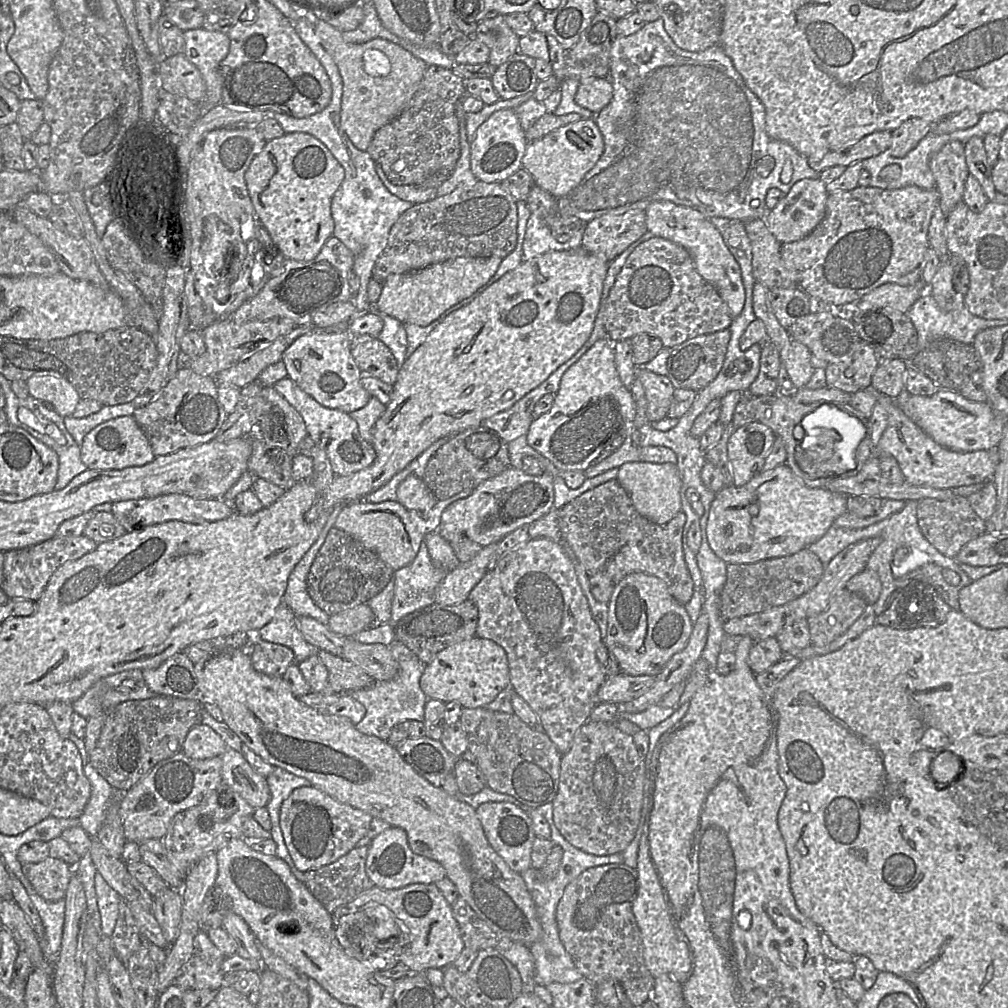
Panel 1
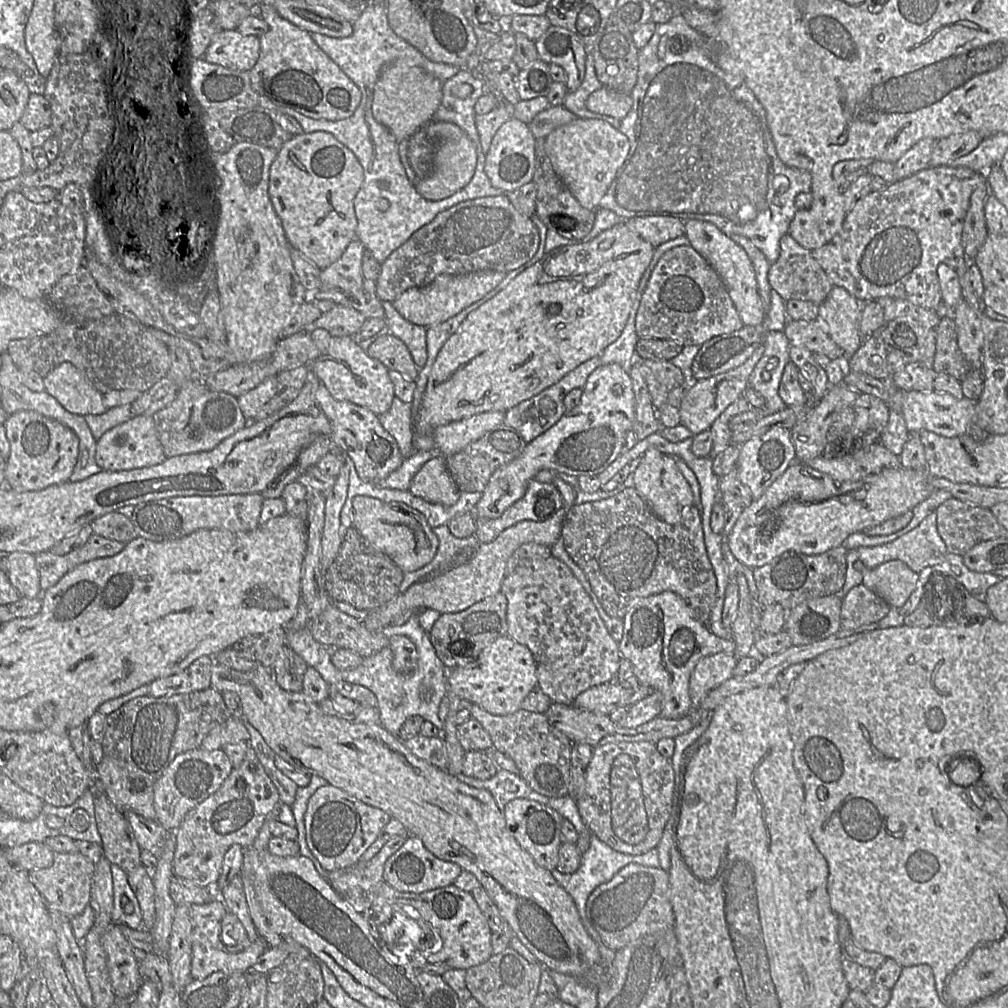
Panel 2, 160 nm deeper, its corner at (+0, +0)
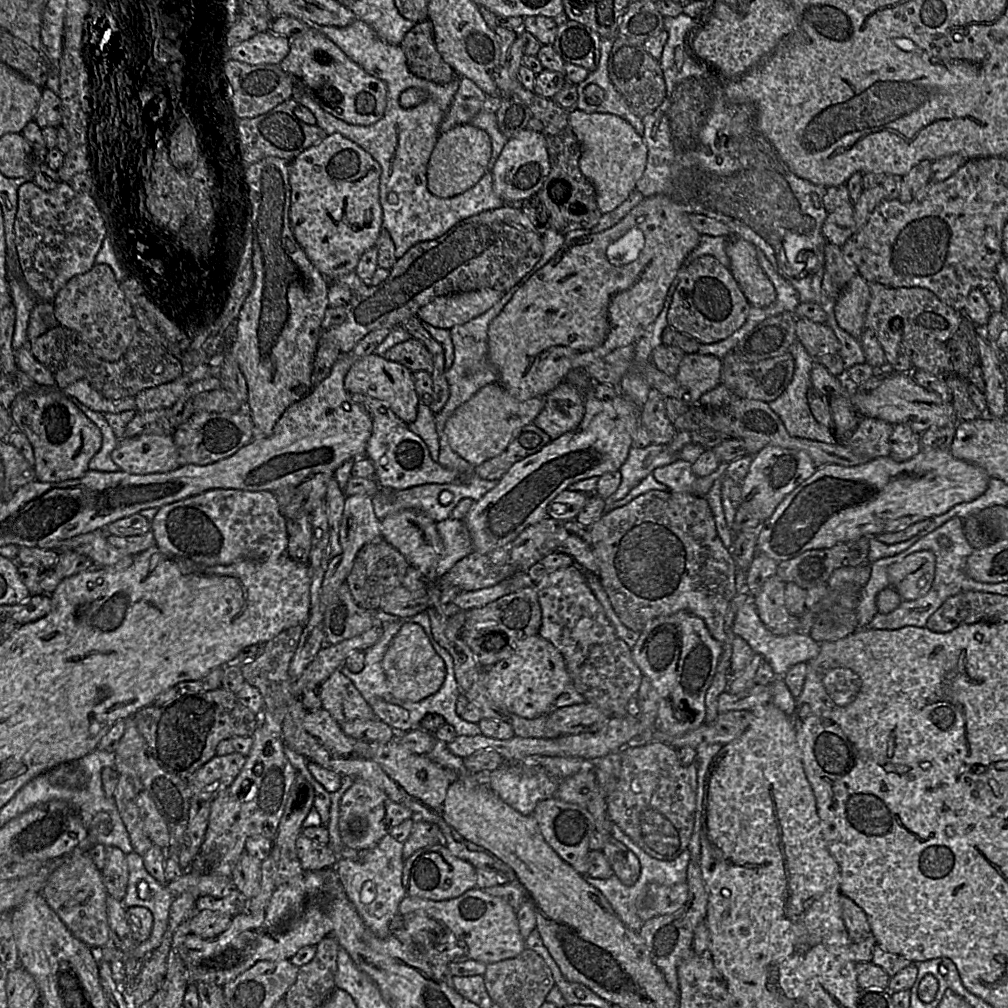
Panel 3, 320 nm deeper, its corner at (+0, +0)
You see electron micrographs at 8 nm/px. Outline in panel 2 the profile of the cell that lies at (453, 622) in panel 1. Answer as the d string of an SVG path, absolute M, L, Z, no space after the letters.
M498 593L463 611L440 614L427 634L442 664L447 668L466 665L474 661L497 638L506 636L506 611L507 599Z

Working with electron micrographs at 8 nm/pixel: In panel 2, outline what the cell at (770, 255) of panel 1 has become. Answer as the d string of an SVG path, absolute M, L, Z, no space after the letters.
M784 235L780 239L780 253L778 259L770 264L768 281L785 301L798 299L821 304L834 287L823 268L812 256L809 249L803 248L790 235Z

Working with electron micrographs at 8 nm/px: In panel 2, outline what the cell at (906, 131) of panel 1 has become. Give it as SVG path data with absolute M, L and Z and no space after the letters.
M924 138L907 150L894 164L896 181L927 169L930 165L935 142L934 139Z

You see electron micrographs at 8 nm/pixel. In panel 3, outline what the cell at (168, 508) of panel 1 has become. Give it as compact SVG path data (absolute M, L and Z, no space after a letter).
M216 488L160 507L150 522L150 530L159 548L199 564L216 566L230 565L241 560L278 559L287 553L286 522L273 492Z

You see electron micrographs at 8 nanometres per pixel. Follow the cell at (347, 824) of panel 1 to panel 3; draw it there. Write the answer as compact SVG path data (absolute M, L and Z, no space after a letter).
M363 780L354 781L340 800L338 830L344 847L362 851L375 847L392 828L414 815L406 806L391 800L381 789Z

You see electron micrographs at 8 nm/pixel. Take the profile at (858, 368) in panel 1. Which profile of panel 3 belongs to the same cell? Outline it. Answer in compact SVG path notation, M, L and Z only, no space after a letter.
M879 283L870 284L871 297L866 311L866 326L874 331L881 344L888 366L900 355L899 344L910 333L924 333L946 343L957 330L962 316L960 311L944 304L930 290L921 287L888 287Z

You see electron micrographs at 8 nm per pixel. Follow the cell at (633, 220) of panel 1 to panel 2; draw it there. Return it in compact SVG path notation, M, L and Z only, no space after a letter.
M652 215L624 220L633 232L654 247L685 234L685 221L677 217Z

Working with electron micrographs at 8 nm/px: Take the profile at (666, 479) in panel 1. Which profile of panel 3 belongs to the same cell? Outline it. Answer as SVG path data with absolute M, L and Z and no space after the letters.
M678 459L668 465L653 470L653 477L668 487L669 492L692 492L691 486L697 476L692 472L692 464Z

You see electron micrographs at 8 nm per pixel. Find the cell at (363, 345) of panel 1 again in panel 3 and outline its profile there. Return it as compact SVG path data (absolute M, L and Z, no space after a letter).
M414 338L394 345L384 353L383 357L404 365L412 372L432 373L434 367L432 353L420 340Z

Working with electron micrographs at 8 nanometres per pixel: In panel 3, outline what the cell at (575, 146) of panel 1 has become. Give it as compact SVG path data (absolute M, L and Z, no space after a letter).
M570 109L569 124L581 145L579 168L593 184L597 205L608 213L621 205L632 192L643 175L648 150L642 135L624 119L609 113L587 113Z

